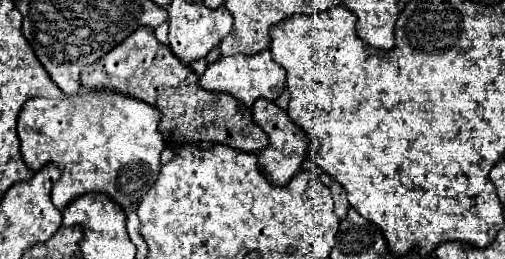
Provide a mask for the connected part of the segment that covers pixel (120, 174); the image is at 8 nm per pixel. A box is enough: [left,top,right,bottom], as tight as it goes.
[18,91,164,211]

